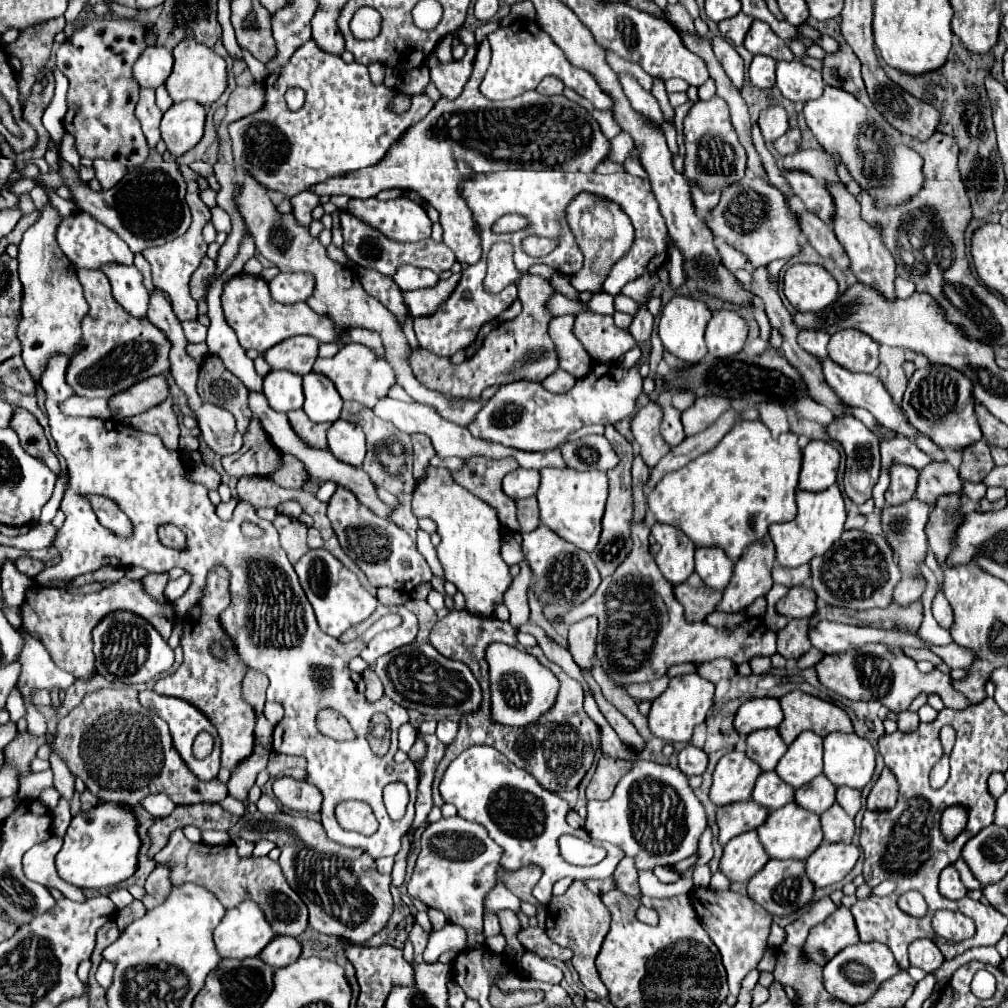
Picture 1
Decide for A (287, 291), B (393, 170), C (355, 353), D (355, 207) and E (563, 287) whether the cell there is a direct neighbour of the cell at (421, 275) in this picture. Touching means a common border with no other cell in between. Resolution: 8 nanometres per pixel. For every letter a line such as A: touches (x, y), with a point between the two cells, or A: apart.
A: apart
B: apart
C: apart
D: apart
E: apart

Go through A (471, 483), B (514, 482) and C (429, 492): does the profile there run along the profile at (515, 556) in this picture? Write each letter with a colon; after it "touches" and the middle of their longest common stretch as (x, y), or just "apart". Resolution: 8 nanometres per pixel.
A: touches (512, 532)
B: apart
C: touches (500, 552)

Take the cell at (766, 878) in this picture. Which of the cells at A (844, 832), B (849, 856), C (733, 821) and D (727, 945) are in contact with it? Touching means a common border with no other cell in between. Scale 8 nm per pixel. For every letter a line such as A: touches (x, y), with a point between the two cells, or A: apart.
A: apart
B: touches (807, 874)
C: apart
D: touches (760, 904)

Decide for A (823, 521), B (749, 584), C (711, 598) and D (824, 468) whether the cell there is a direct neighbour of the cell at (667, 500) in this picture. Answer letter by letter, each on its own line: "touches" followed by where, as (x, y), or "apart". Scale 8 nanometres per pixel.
A: touches (788, 520)
B: touches (749, 545)
C: apart
D: touches (800, 470)

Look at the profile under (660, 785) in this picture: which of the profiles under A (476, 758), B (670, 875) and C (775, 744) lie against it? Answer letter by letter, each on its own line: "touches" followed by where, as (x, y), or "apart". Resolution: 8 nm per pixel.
A: touches (613, 844)
B: touches (661, 865)
C: apart

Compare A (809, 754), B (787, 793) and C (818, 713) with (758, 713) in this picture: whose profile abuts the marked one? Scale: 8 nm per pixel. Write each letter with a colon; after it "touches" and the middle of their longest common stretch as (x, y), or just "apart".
A: apart
B: apart
C: touches (782, 713)

